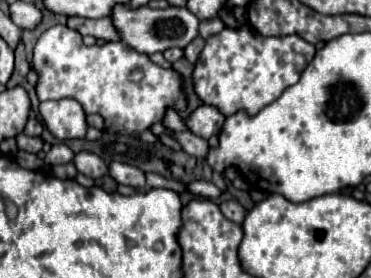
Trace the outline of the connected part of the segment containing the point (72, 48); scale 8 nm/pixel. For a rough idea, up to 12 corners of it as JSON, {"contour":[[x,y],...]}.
{"contour":[[38,38],[40,102],[74,98],[138,136],[188,104],[184,78],[122,42]]}

